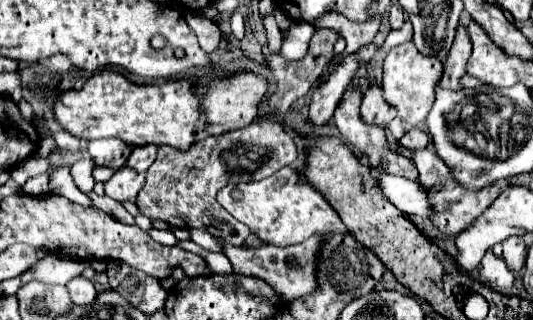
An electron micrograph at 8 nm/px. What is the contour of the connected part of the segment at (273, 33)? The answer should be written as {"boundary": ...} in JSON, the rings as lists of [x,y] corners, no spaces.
{"boundary":[[[267,16],[263,22],[265,22],[265,30],[267,30],[269,50],[271,50],[271,52],[279,52],[279,48],[281,48],[281,44],[283,44],[283,38],[281,38],[281,30],[279,30],[275,18]]]}

